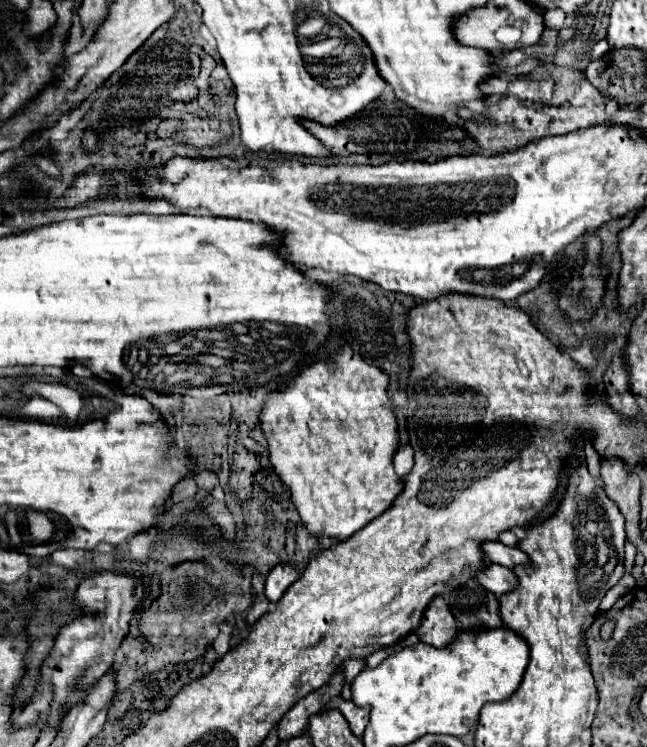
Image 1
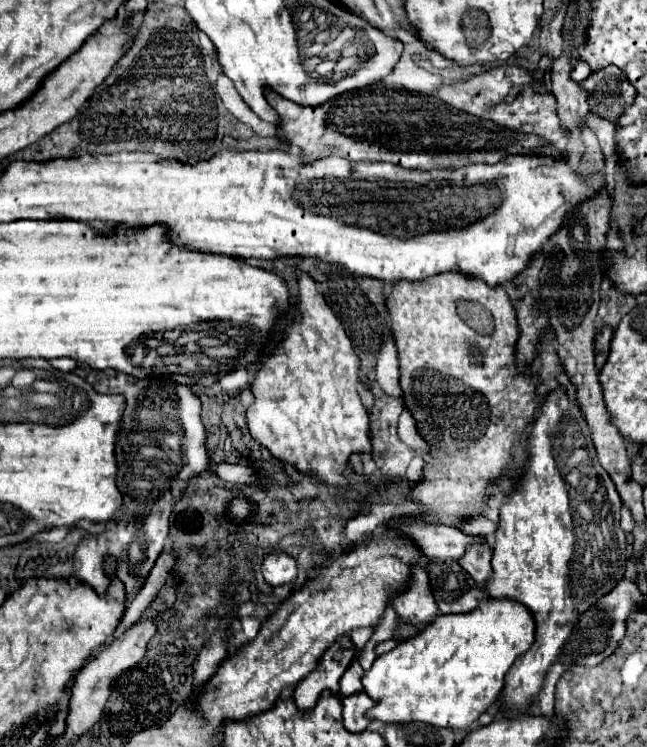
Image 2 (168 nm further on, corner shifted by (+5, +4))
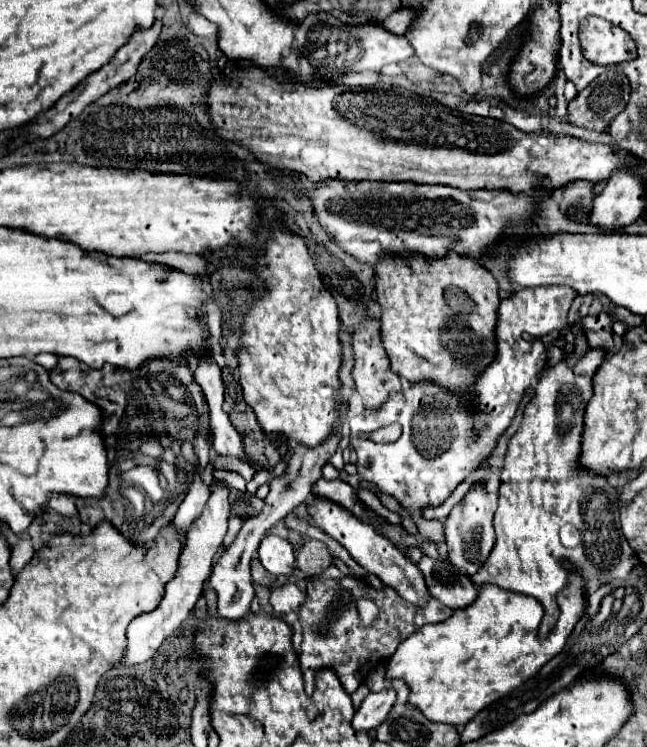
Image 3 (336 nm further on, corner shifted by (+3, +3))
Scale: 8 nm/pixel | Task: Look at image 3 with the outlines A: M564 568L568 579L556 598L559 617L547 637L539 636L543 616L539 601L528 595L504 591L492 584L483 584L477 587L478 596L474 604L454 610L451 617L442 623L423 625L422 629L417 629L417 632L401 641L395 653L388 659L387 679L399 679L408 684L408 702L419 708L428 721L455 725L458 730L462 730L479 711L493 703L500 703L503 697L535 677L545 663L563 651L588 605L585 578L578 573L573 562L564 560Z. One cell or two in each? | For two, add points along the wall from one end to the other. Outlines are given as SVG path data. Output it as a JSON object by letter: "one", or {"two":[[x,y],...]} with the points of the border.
{"A":"one"}

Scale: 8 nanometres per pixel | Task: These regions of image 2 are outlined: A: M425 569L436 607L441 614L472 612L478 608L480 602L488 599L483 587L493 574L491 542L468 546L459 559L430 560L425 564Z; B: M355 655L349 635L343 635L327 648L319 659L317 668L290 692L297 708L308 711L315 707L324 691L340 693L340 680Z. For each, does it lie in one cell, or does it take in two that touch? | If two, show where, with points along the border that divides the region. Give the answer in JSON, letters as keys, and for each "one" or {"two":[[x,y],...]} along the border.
{"A":{"two":[[458,559],[458,563],[482,588]]},"B":"one"}

